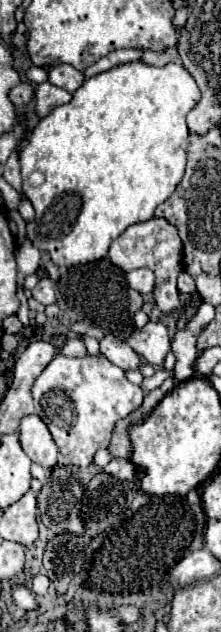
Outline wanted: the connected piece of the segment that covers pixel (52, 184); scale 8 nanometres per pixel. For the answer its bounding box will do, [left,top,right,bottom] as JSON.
[20,59,200,267]

